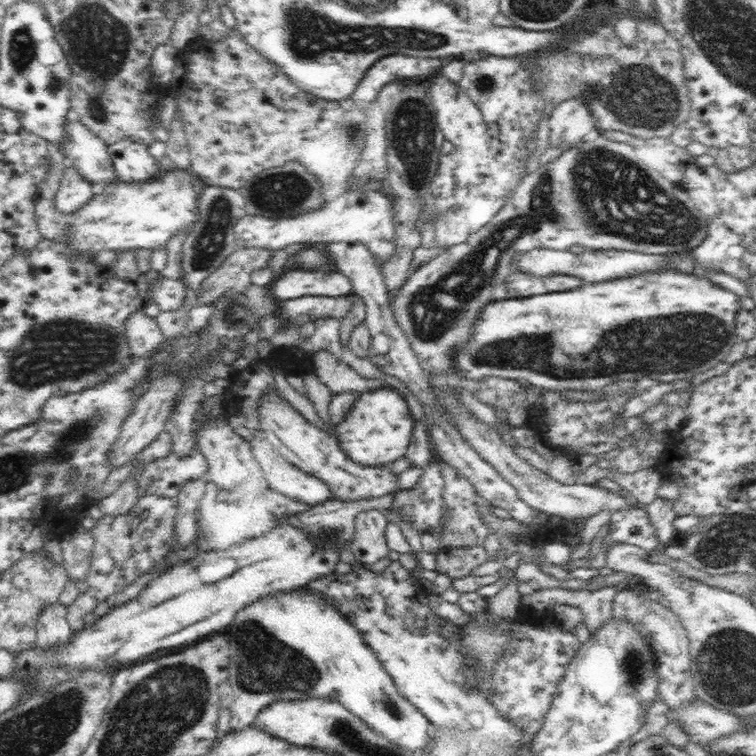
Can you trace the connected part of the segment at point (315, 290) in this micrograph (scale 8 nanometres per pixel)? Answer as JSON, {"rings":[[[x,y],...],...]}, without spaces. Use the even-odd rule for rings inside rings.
{"rings":[[[286,269],[268,289],[277,301],[288,301],[301,296],[336,297],[353,293],[350,279],[338,270],[322,272]]]}

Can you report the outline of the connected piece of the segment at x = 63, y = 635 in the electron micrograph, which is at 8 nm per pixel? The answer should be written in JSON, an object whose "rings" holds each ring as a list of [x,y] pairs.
{"rings":[[[58,602],[44,605],[37,622],[36,649],[55,649],[66,646],[74,632],[67,621],[67,605]]]}

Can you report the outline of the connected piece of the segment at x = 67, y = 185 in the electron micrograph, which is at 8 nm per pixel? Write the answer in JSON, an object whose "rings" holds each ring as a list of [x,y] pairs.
{"rings":[[[68,166],[63,170],[54,198],[54,207],[63,217],[69,218],[79,208],[82,208],[98,189],[89,183],[74,167]]]}

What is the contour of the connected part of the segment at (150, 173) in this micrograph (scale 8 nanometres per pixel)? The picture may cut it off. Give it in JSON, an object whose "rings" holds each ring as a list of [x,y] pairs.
{"rings":[[[124,138],[106,147],[120,181],[146,182],[156,178],[163,168],[142,142]]]}

